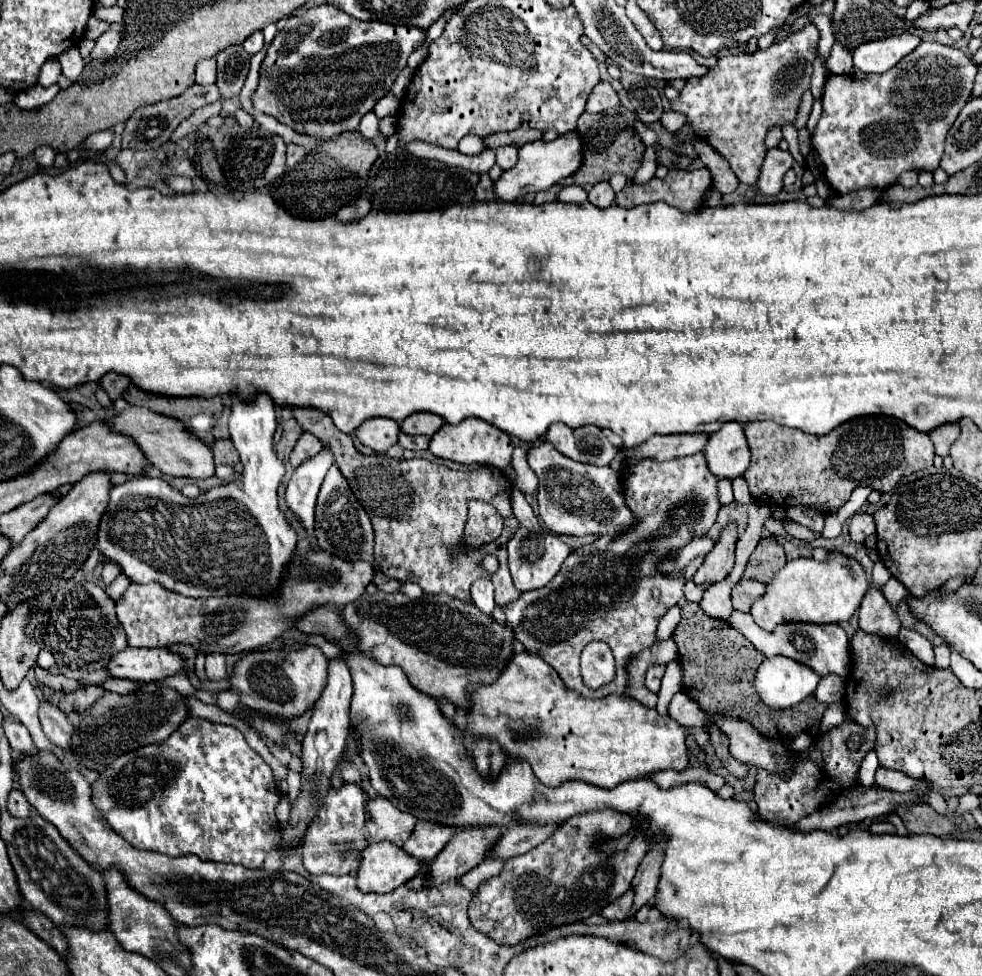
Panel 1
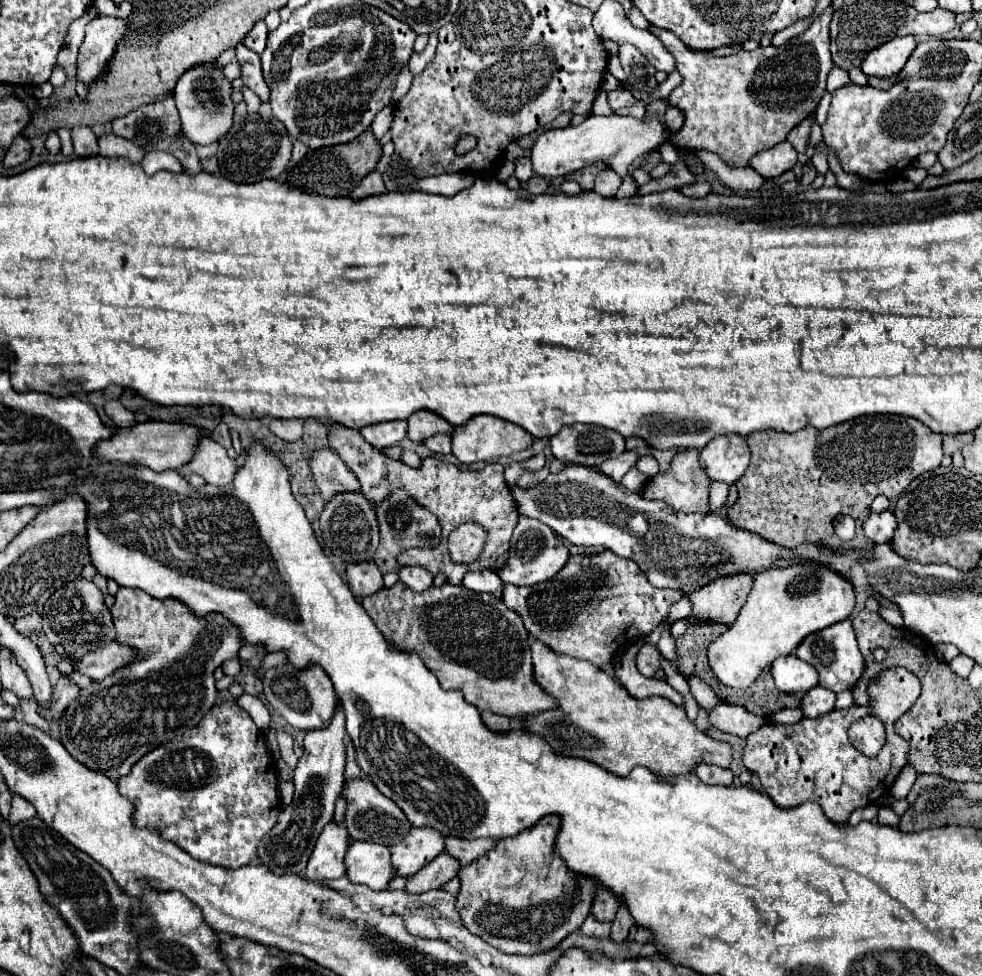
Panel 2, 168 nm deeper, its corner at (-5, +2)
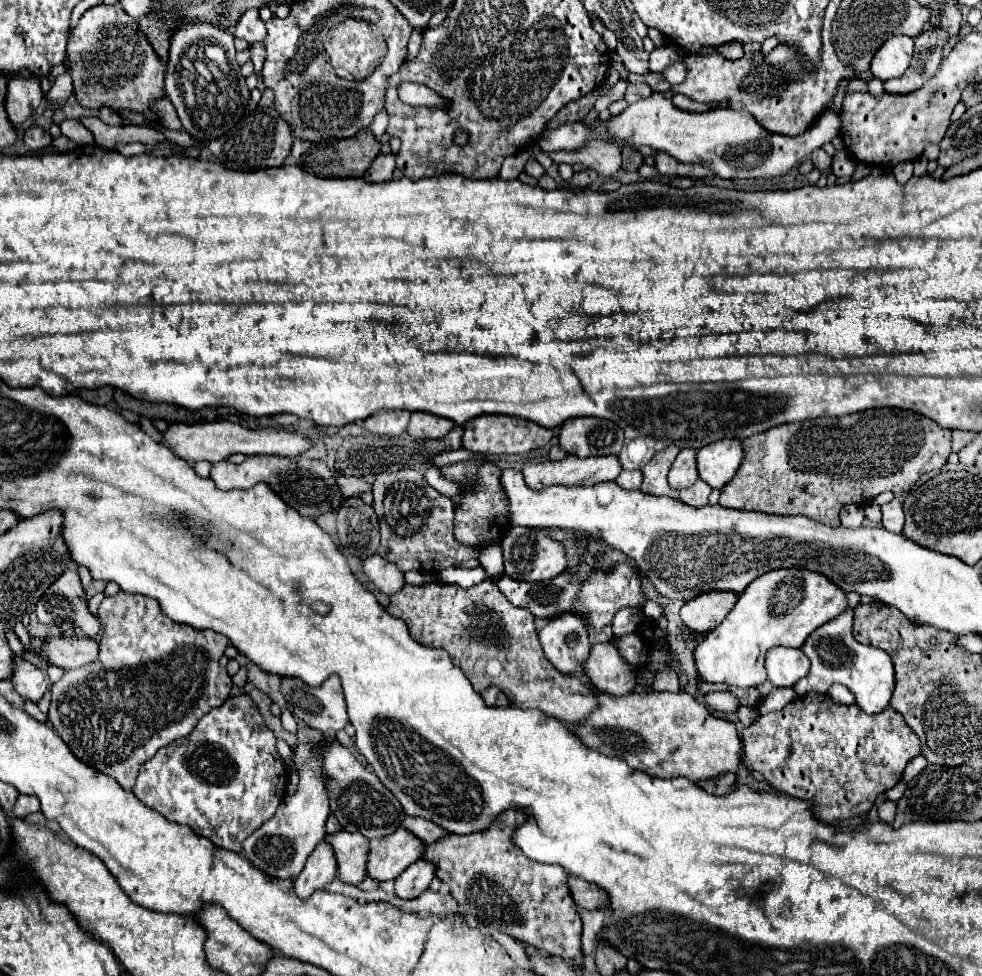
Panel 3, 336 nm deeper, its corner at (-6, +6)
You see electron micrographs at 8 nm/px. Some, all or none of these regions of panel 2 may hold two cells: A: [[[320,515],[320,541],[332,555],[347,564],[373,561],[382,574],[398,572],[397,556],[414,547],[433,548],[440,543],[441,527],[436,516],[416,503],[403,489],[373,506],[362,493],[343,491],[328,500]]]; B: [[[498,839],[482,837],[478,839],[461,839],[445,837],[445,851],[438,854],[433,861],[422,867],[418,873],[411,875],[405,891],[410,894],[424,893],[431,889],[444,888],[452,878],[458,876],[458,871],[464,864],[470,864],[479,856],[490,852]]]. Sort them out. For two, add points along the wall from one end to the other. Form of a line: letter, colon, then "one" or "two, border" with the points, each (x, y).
A: two, border (375, 506), (374, 510), (379, 532), (378, 545), (373, 554), (373, 559)
B: two, border (445, 851), (454, 856), (462, 866)

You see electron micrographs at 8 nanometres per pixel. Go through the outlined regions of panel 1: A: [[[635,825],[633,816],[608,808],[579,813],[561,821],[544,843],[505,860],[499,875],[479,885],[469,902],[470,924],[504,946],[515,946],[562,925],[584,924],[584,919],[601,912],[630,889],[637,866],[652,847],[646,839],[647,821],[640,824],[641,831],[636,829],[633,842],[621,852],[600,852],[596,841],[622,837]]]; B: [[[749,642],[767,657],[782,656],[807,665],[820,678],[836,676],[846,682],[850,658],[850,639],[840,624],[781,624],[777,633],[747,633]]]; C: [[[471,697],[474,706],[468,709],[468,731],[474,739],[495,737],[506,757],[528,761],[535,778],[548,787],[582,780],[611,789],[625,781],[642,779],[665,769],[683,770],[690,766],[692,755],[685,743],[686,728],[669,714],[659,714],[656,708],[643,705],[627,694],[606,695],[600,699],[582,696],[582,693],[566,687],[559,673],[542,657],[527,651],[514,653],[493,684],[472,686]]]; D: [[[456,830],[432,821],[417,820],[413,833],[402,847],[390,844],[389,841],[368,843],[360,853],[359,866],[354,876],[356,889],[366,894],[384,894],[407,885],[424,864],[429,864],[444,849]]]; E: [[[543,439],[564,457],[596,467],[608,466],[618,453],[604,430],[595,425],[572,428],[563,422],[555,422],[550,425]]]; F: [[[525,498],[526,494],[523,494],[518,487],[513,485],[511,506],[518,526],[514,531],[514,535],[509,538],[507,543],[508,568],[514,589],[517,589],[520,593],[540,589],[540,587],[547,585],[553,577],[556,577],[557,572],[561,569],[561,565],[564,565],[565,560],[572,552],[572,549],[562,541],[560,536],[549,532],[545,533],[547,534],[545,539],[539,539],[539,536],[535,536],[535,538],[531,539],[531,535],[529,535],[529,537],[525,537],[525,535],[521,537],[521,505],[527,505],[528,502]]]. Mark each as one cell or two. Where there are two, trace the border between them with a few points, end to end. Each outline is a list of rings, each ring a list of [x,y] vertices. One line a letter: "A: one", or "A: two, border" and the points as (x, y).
A: one
B: one
C: one
D: two, border (400, 848), (412, 857), (423, 864)
E: one
F: one

